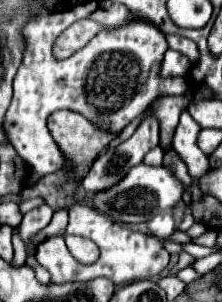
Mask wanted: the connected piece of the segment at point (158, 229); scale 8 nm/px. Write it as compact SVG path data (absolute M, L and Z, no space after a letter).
M165 212L165 214L159 214L155 218L151 218L147 222L147 228L151 228L151 234L159 236L159 238L165 238L172 234L175 229L175 221L171 212Z

